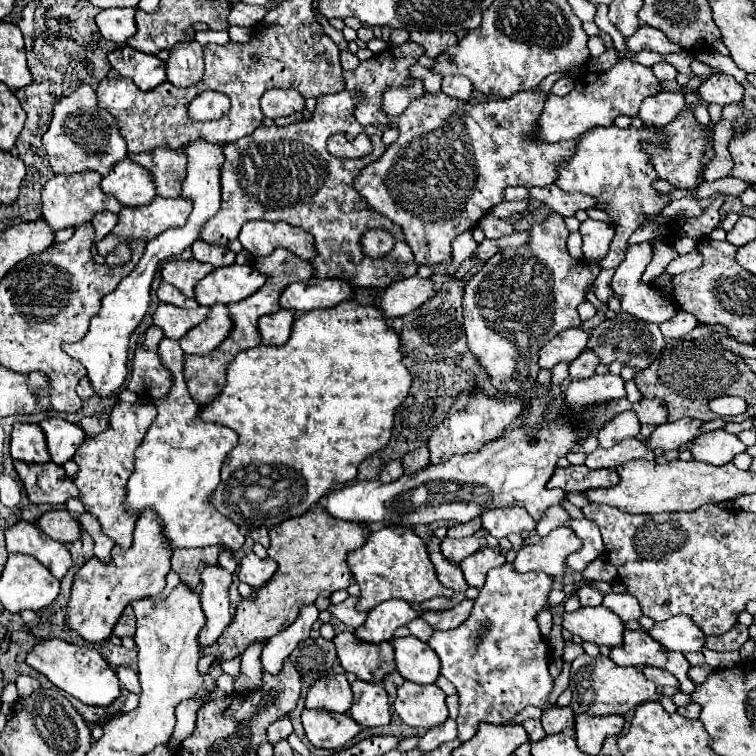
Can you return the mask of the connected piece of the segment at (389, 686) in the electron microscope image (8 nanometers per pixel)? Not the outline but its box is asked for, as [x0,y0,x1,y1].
[383,670,405,704]

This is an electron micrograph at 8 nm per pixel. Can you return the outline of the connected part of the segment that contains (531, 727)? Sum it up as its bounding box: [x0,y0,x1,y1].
[523,720,545,742]

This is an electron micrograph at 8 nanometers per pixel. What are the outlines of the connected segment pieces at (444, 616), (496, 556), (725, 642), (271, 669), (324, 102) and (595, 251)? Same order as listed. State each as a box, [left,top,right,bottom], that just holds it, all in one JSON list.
[[421,600,473,630],[461,548,505,588],[705,624,749,652],[261,604,319,674],[201,92,419,288],[581,220,613,264]]

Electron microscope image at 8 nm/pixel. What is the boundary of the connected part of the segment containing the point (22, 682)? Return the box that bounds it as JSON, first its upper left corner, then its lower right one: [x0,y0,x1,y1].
[15,676,39,698]

